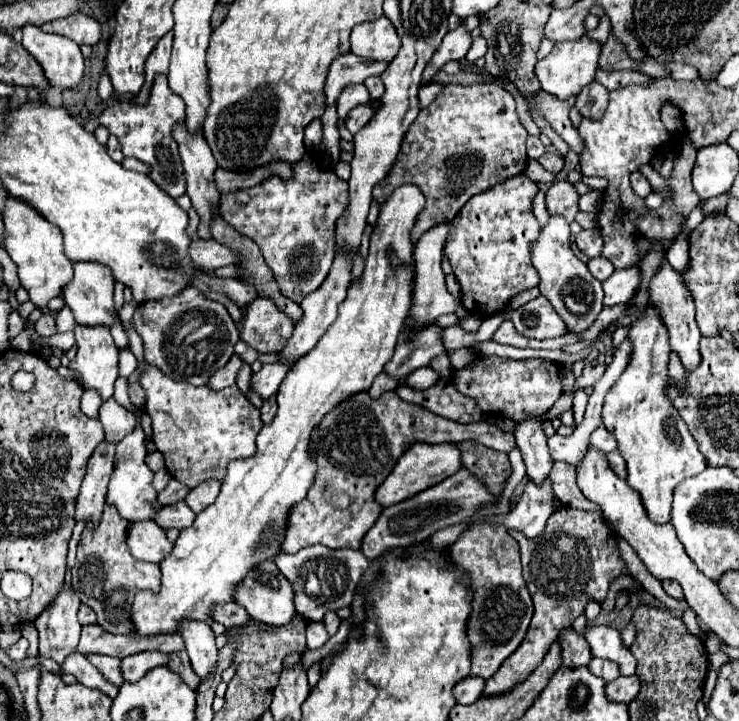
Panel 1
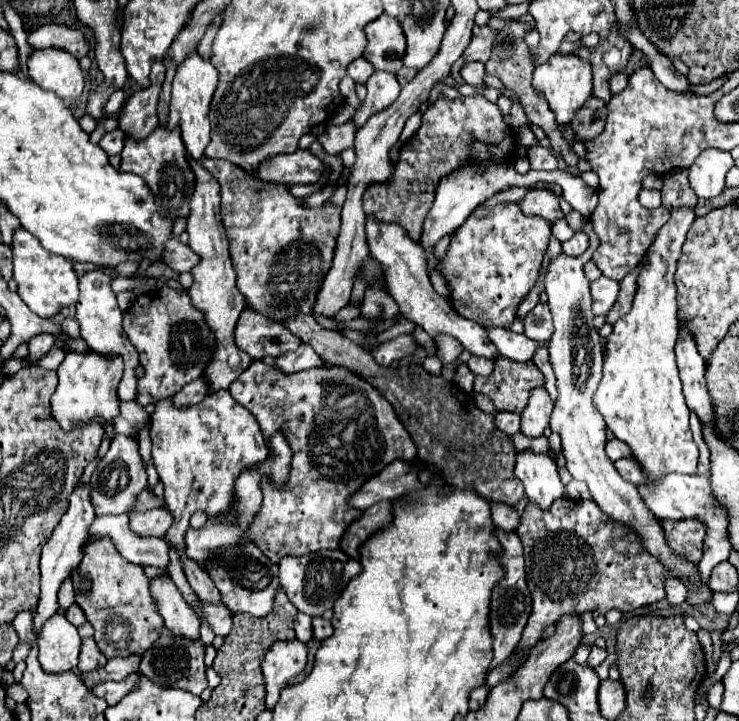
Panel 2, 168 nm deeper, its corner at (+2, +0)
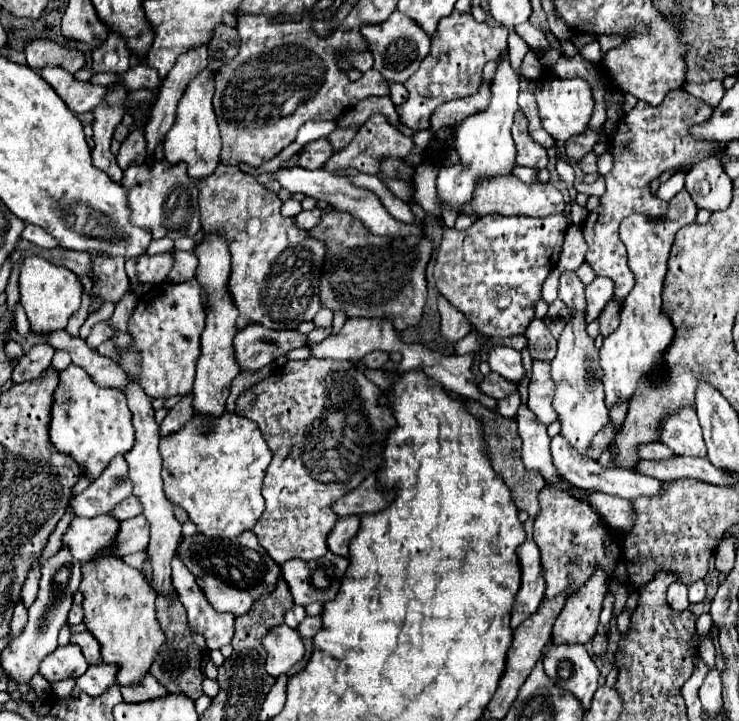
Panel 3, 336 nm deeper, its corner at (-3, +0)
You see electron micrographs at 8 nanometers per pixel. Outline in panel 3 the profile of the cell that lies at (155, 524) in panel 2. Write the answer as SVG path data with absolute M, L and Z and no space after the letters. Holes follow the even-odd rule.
M142 514L120 522L120 534L116 534L116 548L112 548L110 556L122 558L126 554L144 550L148 544L148 534L150 526Z

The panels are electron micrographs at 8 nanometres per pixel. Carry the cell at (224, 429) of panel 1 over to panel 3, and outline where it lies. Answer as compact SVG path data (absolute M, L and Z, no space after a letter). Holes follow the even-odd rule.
M224 412L218 420L206 420L202 416L192 418L180 432L160 438L160 456L162 456L162 478L164 478L164 492L168 500L182 500L182 506L204 506L208 508L208 536L220 538L236 538L244 530L250 530L256 520L264 512L264 498L262 498L262 480L266 476L266 468L272 460L272 452L268 450L256 422L242 418L238 414Z

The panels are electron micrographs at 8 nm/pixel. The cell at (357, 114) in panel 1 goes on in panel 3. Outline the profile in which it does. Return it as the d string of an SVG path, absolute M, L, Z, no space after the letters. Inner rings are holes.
M320 138L320 140L314 140L308 146L304 146L296 164L306 170L318 170L328 162L330 156L332 156L330 142L326 138Z

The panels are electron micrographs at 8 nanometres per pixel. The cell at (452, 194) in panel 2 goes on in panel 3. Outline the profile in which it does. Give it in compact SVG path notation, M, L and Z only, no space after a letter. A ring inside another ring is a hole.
M500 56L496 74L494 74L492 86L490 86L492 100L490 100L488 108L480 114L468 116L462 124L458 124L454 148L458 150L458 154L462 158L462 164L452 166L452 168L442 168L440 174L438 174L438 196L444 200L446 208L452 208L452 210L460 212L460 208L472 200L476 180L480 176L490 178L490 176L512 174L512 168L516 166L516 162L514 162L516 146L514 146L510 128L512 128L514 114L520 110L518 104L516 104L516 98L518 98L518 92L520 92L518 84L520 84L520 76L512 68L510 58Z

